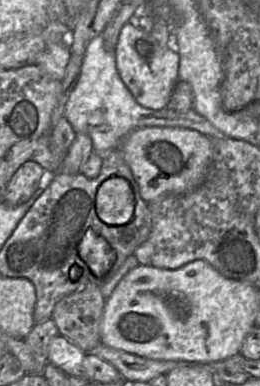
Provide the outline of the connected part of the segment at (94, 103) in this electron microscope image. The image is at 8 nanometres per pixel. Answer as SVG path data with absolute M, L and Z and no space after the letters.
M102 34L86 47L80 75L65 105L64 116L76 134L85 133L90 137L93 151L97 153L119 149L129 133L145 127L180 127L196 130L211 139L226 137L194 109L180 113L169 107L153 110L138 104L118 73L115 51L105 49Z

